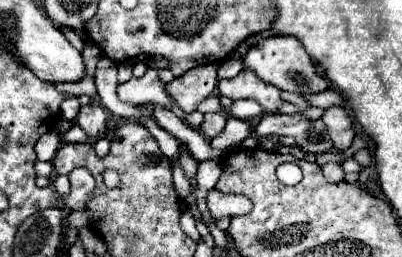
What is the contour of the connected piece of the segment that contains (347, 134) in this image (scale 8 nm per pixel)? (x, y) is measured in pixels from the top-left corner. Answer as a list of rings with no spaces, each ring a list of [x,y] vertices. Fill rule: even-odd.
[[[328,107],[322,115],[322,121],[332,137],[332,143],[338,151],[344,151],[352,145],[354,139],[354,127],[350,117],[346,115],[344,107]]]

